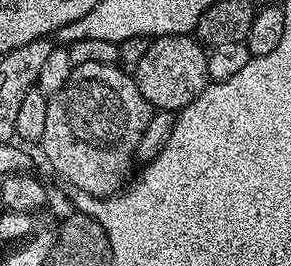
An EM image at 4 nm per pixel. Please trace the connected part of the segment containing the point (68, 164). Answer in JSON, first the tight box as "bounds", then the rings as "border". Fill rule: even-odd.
{"bounds":[39,65,154,198],"border":[[[119,65],[75,66],[63,89],[49,98],[47,124],[43,127],[39,149],[53,165],[54,172],[63,181],[70,182],[74,191],[96,198],[107,198],[110,194],[118,193],[130,181],[134,173],[136,148],[139,147],[139,140],[142,139],[154,111],[154,107],[139,92],[136,77],[132,73],[126,73]]]}

